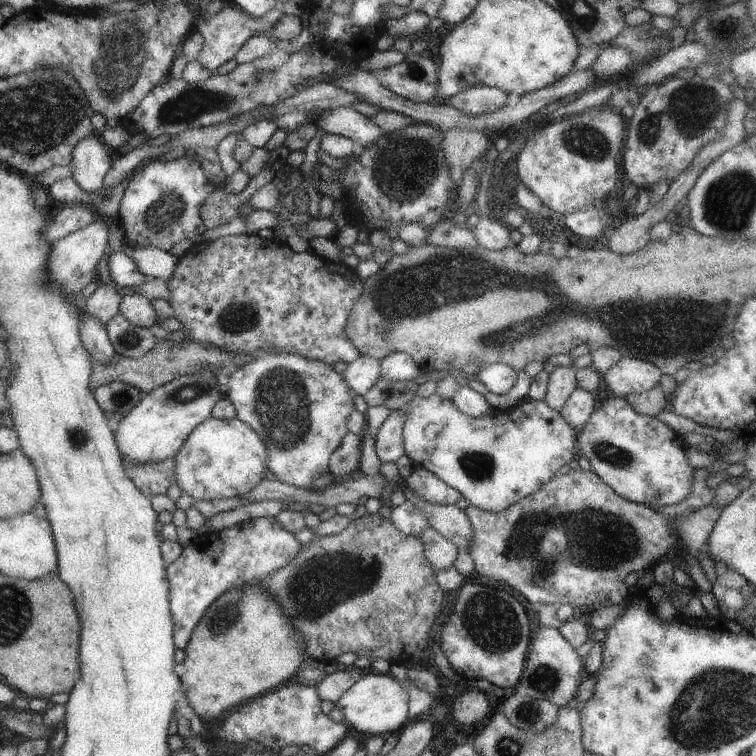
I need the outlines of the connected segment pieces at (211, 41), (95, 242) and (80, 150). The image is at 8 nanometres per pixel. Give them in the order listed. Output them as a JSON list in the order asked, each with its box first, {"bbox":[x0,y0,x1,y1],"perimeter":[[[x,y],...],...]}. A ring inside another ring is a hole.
[{"bbox":[195,4,285,74],"perimeter":[[[226,4],[222,12],[216,14],[216,16],[212,16],[209,20],[199,16],[196,20],[197,24],[195,28],[196,32],[204,37],[204,47],[200,50],[196,61],[204,69],[214,74],[221,65],[234,59],[238,50],[240,50],[252,36],[255,36],[257,33],[271,35],[273,28],[281,22],[283,16],[285,16],[285,12],[283,13],[279,6],[271,9],[262,17],[252,17],[244,14],[242,10],[231,4]]]},{"bbox":[49,214,112,308],"perimeter":[[[105,214],[98,215],[85,228],[75,231],[53,244],[53,250],[49,257],[49,274],[52,274],[54,283],[62,287],[65,293],[74,297],[77,305],[80,305],[81,308],[86,302],[86,298],[81,294],[82,290],[86,285],[90,286],[90,283],[96,280],[100,259],[110,252],[108,239],[110,238],[110,224],[112,222],[112,220],[107,220]]]},{"bbox":[70,136,112,193],"perimeter":[[[90,136],[74,148],[70,164],[75,171],[73,180],[78,187],[83,192],[96,193],[103,188],[103,180],[112,167],[112,160],[106,146]]]}]

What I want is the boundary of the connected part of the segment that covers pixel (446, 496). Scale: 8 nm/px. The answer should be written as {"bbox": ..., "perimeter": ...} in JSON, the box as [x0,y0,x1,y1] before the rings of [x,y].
{"bbox":[404,467,460,505],"perimeter":[[[414,467],[414,470],[408,478],[404,479],[404,484],[411,488],[425,500],[442,504],[454,505],[460,498],[460,492],[439,480],[432,472]]]}

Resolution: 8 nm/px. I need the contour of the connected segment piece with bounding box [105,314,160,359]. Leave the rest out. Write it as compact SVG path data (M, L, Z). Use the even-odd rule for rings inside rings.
M119 314L105 326L108 339L118 356L144 357L160 341L149 328L134 327Z

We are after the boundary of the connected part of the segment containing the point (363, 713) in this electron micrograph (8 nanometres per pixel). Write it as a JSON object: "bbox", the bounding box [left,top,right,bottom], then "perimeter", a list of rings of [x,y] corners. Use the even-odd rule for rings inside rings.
{"bbox":[335,671,408,736],"perimeter":[[[374,671],[364,676],[338,698],[335,706],[341,711],[344,722],[349,727],[364,734],[388,736],[400,729],[408,720],[408,694],[391,673],[382,674]]]}

